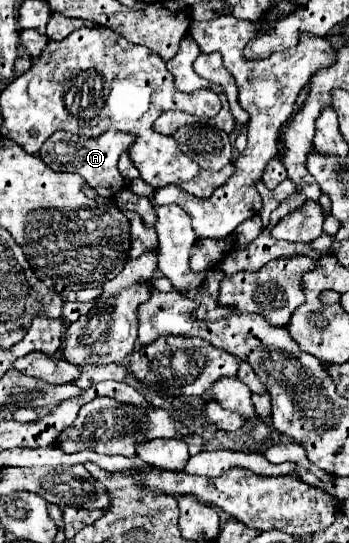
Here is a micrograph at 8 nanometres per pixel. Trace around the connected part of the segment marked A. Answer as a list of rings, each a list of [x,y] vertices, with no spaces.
[[[107,130],[105,134],[101,134],[101,138],[81,138],[75,134],[57,132],[45,140],[39,150],[39,158],[55,172],[73,172],[83,176],[85,182],[99,192],[99,196],[113,198],[117,192],[123,190],[125,184],[117,168],[117,160],[129,148],[129,142],[133,142],[133,136],[117,134],[117,130]]]

